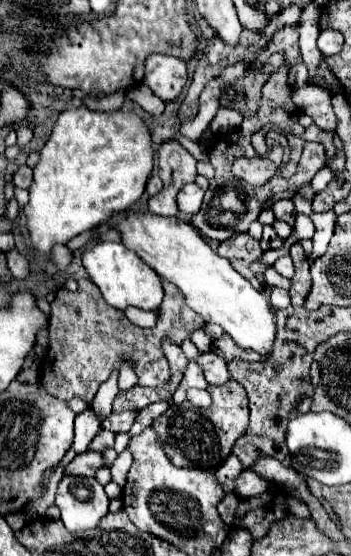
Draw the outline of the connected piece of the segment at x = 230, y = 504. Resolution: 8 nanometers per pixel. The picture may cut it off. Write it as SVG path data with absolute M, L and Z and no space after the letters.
M227 493L225 499L219 503L219 515L229 527L233 525L233 519L235 519L235 505L239 505L239 499L233 493Z

